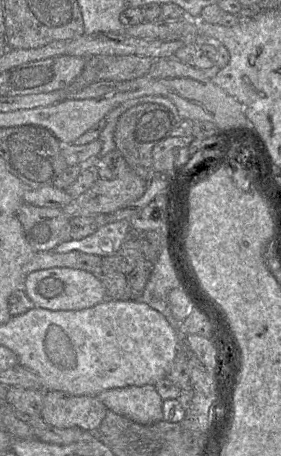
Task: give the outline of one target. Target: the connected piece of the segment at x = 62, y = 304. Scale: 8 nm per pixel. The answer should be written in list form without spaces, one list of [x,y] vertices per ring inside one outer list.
[[[70,267],[34,271],[24,278],[22,288],[36,307],[49,310],[82,310],[107,299],[105,288],[95,274]]]

